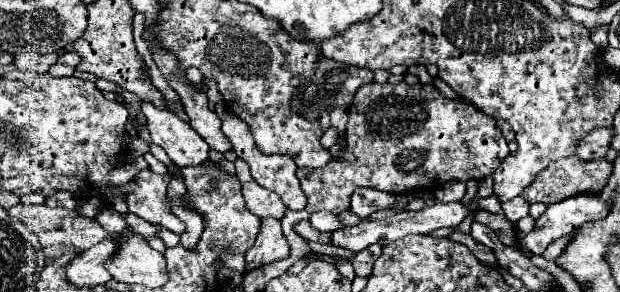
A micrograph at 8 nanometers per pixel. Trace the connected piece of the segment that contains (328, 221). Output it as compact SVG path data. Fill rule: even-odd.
M316 211L310 215L310 225L318 231L328 231L332 233L334 229L340 229L340 223L336 223L336 215L328 213L328 211Z

